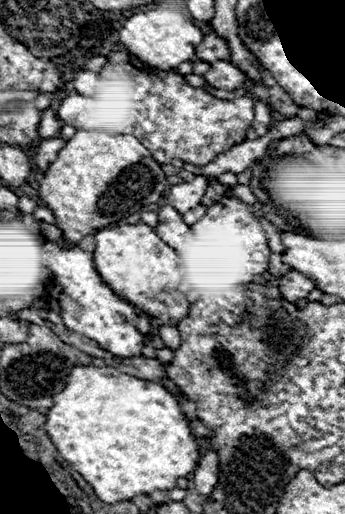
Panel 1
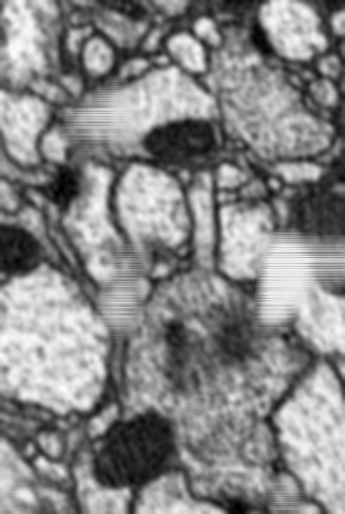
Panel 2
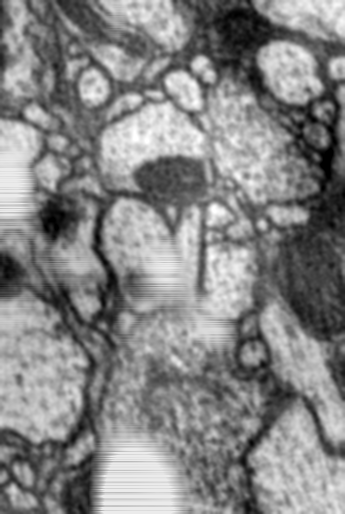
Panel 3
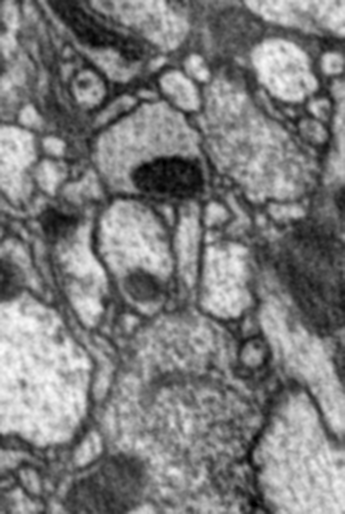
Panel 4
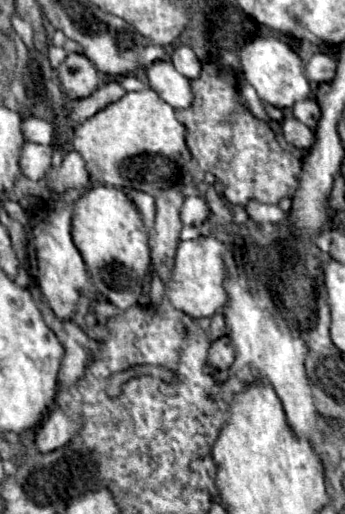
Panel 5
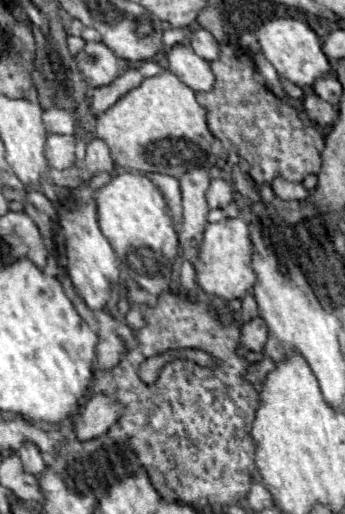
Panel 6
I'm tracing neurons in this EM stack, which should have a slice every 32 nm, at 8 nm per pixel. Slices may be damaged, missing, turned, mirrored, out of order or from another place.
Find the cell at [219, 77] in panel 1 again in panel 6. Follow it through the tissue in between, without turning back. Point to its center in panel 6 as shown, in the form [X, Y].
[320, 113]

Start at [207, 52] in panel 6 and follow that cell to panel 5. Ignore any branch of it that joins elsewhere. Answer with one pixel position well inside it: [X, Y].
[187, 63]

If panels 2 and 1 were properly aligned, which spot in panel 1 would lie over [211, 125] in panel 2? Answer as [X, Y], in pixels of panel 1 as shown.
[143, 163]

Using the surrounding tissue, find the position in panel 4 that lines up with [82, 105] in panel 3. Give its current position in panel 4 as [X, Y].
[78, 108]

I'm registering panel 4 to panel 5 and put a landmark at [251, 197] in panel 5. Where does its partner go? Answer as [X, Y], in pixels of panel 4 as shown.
[270, 197]

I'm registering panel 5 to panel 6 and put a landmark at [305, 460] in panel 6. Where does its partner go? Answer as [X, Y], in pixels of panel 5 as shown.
[265, 482]

